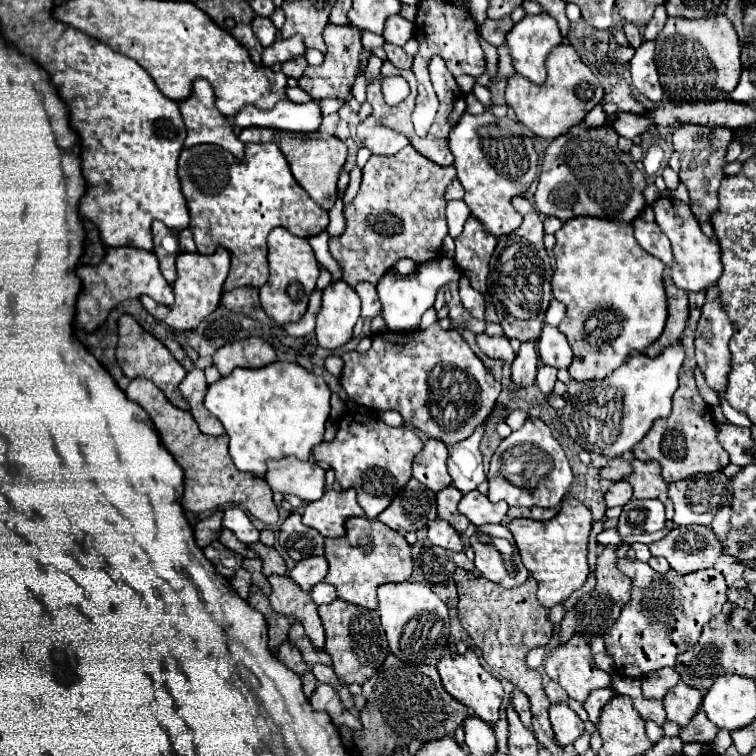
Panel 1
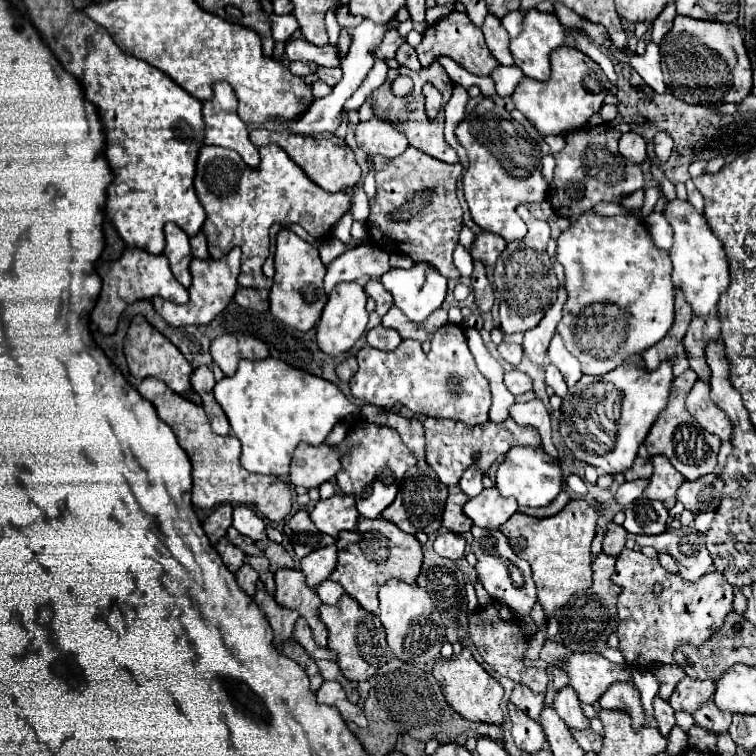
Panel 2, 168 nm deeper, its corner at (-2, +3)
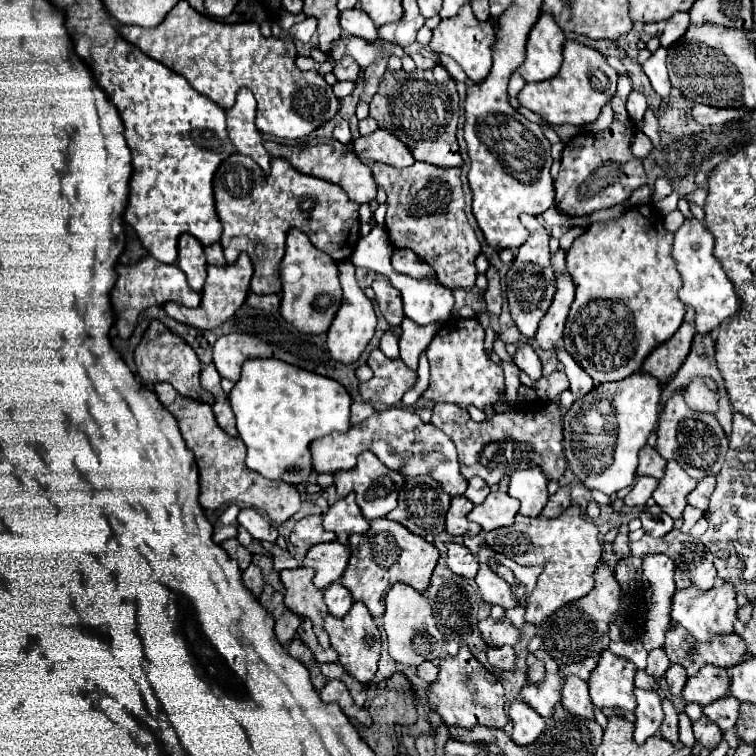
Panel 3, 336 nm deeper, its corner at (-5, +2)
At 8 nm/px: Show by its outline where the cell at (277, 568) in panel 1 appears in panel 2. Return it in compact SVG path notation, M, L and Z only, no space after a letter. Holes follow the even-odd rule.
M268 541L268 543L266 543L266 549L264 549L264 555L266 555L268 561L270 561L270 571L272 571L272 573L278 571L278 569L282 569L282 567L294 567L292 557L290 557L290 555L286 553L286 549L284 549L282 545L278 545L278 543Z

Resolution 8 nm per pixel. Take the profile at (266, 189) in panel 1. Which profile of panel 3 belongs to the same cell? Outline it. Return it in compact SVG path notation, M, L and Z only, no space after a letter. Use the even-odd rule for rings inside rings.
M243 154L229 156L217 170L215 180L215 206L223 224L221 246L227 264L237 262L241 252L247 252L255 274L251 278L251 292L255 294L281 294L279 262L285 254L285 238L291 228L307 232L317 248L323 248L335 262L349 260L359 240L359 208L341 186L327 180L305 176L287 162L273 162L269 176Z

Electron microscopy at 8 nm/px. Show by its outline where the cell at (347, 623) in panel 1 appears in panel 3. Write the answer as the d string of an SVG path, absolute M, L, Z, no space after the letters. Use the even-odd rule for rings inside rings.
M355 602L345 618L335 618L327 614L325 618L325 630L331 638L331 648L339 652L339 662L341 666L359 682L369 682L375 672L377 672L377 662L379 662L379 652L381 652L381 634L377 630L377 624L369 610L361 604Z

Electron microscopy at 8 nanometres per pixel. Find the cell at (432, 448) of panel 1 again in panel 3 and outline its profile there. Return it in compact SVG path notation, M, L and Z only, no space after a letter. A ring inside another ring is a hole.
M439 402L433 406L431 422L441 428L457 446L461 472L469 480L481 476L489 486L499 484L499 480L509 474L509 456L511 454L511 472L523 470L527 466L539 466L547 480L561 480L567 460L563 454L563 416L557 402L525 402L523 408L495 412L483 422L475 422L469 412L461 406L449 402Z

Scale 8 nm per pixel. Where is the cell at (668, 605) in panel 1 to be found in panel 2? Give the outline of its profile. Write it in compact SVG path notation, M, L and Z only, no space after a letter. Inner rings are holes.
M624 549L616 557L614 581L616 581L616 585L622 587L622 593L620 593L618 605L616 605L618 617L620 617L620 625L618 625L620 645L618 645L618 649L622 651L626 663L636 669L648 669L654 663L672 665L674 663L674 649L678 645L692 645L692 647L702 645L714 631L718 631L718 627L722 627L724 617L732 611L732 599L734 599L732 585L726 581L726 577L722 577L722 573L710 571L692 583L692 581L682 579L680 575L668 573L666 569L662 569L658 559L648 559L640 551ZM658 581L662 583L662 591L660 591L660 595L654 595L654 585Z

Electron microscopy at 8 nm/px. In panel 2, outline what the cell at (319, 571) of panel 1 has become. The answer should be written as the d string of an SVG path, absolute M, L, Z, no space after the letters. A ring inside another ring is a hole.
M336 545L318 549L316 553L310 553L304 559L300 559L300 571L306 575L306 583L312 589L318 587L322 581L326 581L328 575L334 571L334 567L336 567Z

